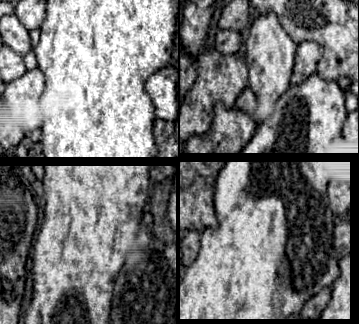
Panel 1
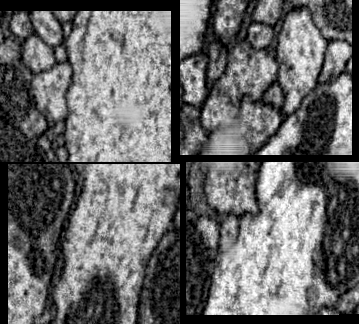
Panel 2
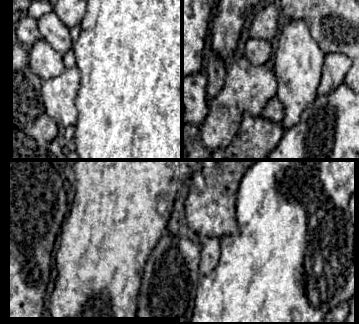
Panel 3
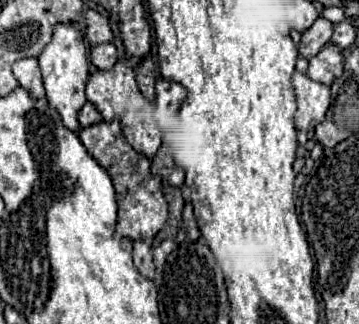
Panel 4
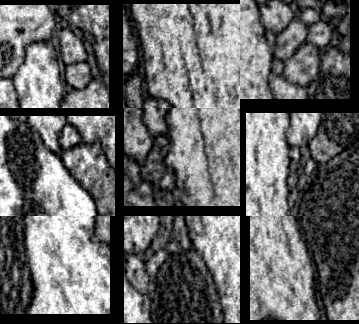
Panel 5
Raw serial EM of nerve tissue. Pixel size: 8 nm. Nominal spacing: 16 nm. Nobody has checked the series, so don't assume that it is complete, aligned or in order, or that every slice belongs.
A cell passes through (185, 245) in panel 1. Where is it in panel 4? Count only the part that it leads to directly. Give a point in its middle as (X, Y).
(142, 256)

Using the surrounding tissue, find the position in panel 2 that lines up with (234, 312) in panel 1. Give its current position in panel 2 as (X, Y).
(268, 299)

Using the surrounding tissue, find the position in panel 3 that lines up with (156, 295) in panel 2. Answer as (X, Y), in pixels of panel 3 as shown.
(152, 302)

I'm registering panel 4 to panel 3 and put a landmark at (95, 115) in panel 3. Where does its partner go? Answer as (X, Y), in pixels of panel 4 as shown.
(276, 119)

